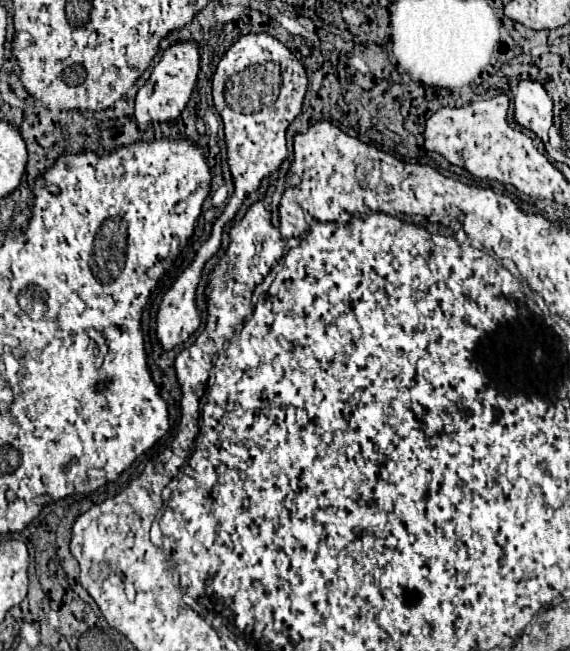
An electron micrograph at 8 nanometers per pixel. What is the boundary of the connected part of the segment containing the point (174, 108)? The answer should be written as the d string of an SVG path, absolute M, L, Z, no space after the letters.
M182 40L168 46L160 58L160 62L154 66L150 78L144 82L144 86L136 94L136 120L140 128L146 128L152 122L174 122L180 112L186 108L192 90L196 86L196 76L200 70L200 54L198 54L198 42L194 40Z

